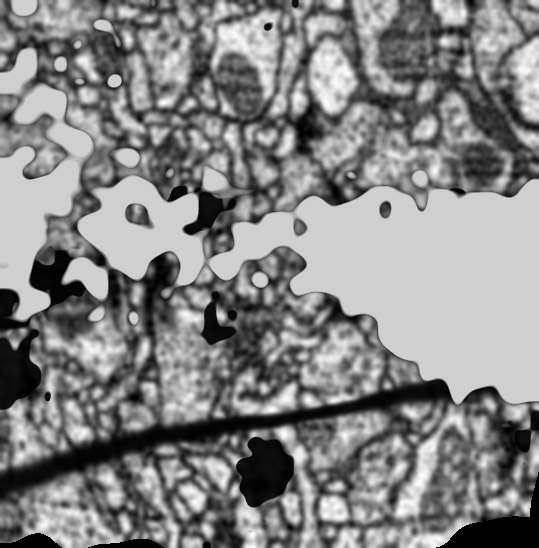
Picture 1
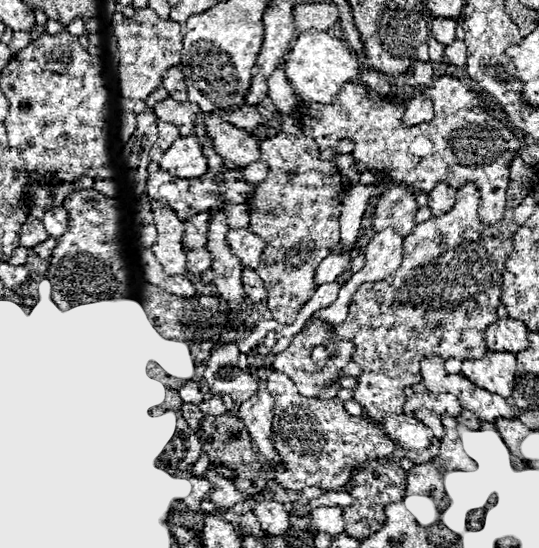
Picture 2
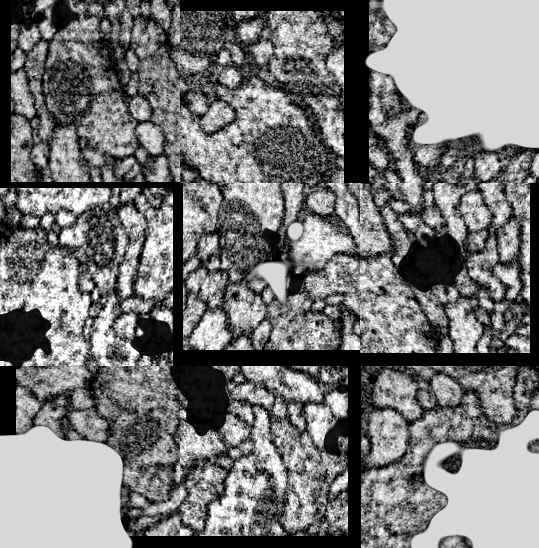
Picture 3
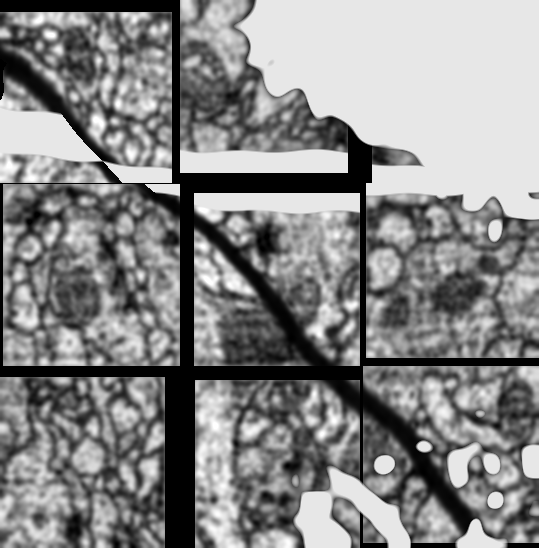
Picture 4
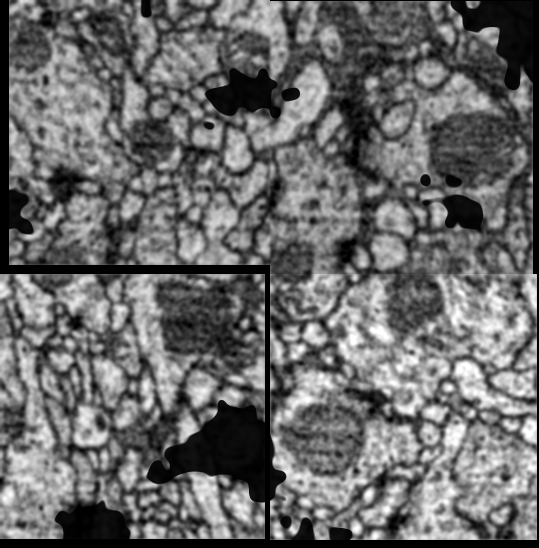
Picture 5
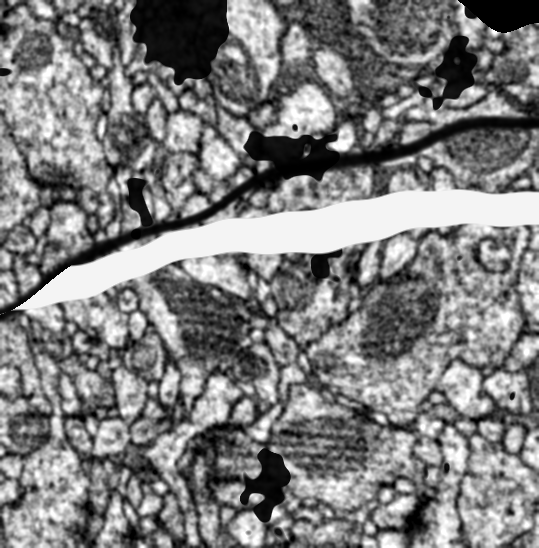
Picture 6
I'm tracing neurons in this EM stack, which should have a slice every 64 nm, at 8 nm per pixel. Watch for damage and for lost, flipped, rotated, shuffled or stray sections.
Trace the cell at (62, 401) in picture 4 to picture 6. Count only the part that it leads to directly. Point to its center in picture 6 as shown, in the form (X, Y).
(91, 388)

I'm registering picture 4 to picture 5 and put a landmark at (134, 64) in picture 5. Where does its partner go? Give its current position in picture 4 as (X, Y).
(100, 88)

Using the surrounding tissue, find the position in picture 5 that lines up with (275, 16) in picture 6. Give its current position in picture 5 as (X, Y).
(288, 15)

